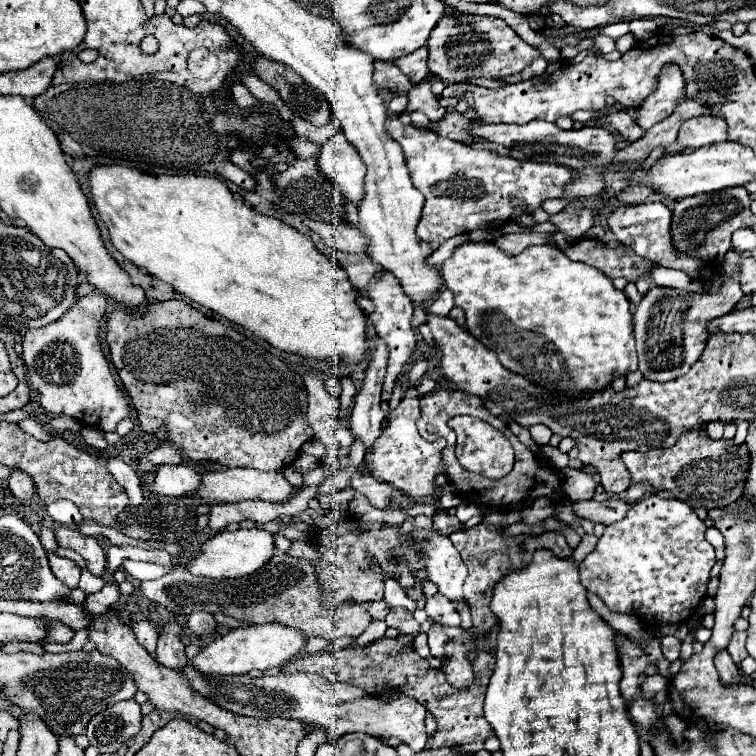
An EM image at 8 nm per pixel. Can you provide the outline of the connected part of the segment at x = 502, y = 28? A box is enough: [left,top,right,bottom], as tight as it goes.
[428,14,540,82]

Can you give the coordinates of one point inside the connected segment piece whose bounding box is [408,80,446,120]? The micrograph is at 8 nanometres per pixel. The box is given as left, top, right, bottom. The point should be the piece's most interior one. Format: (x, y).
(421, 98)

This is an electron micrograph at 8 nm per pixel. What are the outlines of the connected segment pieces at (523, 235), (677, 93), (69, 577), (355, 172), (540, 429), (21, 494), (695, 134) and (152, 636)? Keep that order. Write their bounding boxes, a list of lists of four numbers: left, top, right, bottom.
[[494,232,550,254],[636,66,684,130],[48,552,80,588],[318,130,366,206],[530,426,552,446],[8,470,36,500],[678,116,726,148],[132,622,158,660]]

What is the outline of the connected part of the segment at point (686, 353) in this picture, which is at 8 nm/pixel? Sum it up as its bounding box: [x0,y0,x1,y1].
[634,250,744,382]

